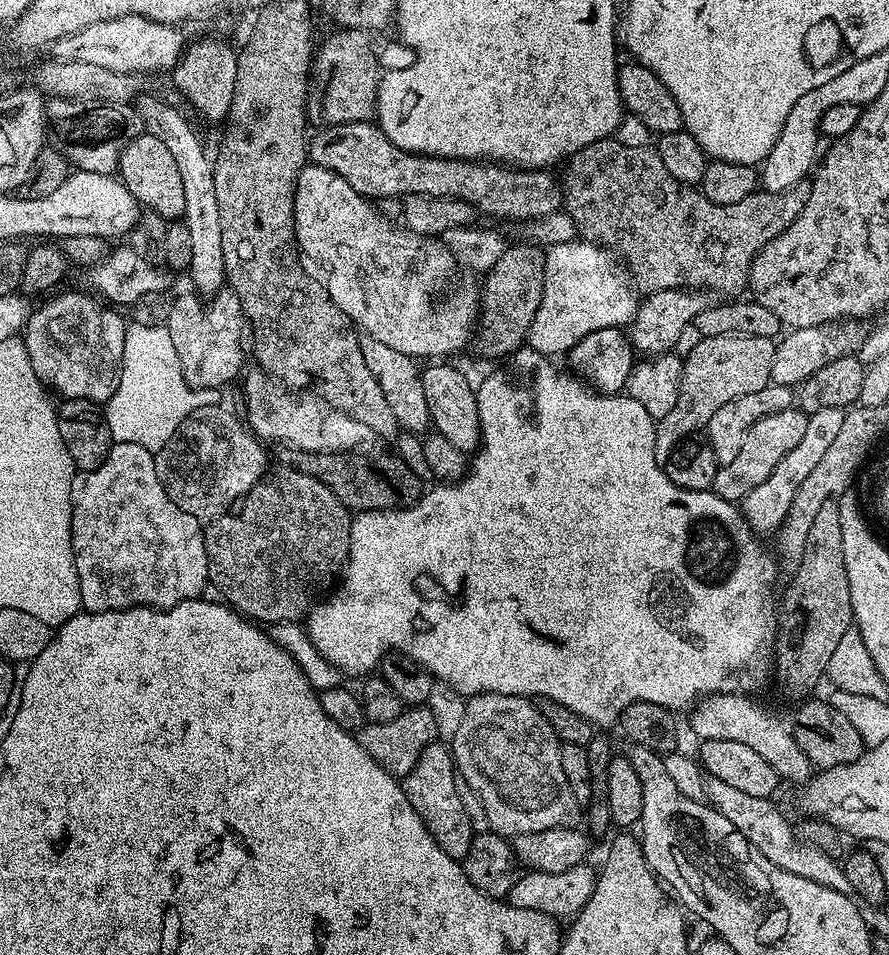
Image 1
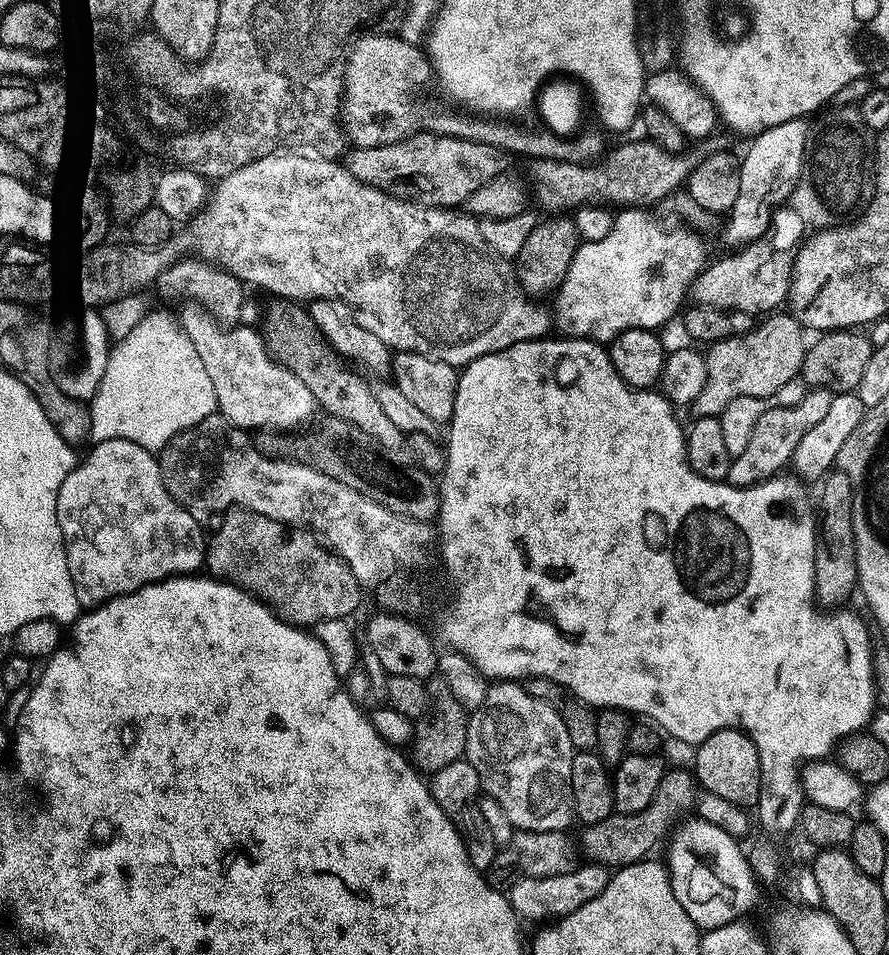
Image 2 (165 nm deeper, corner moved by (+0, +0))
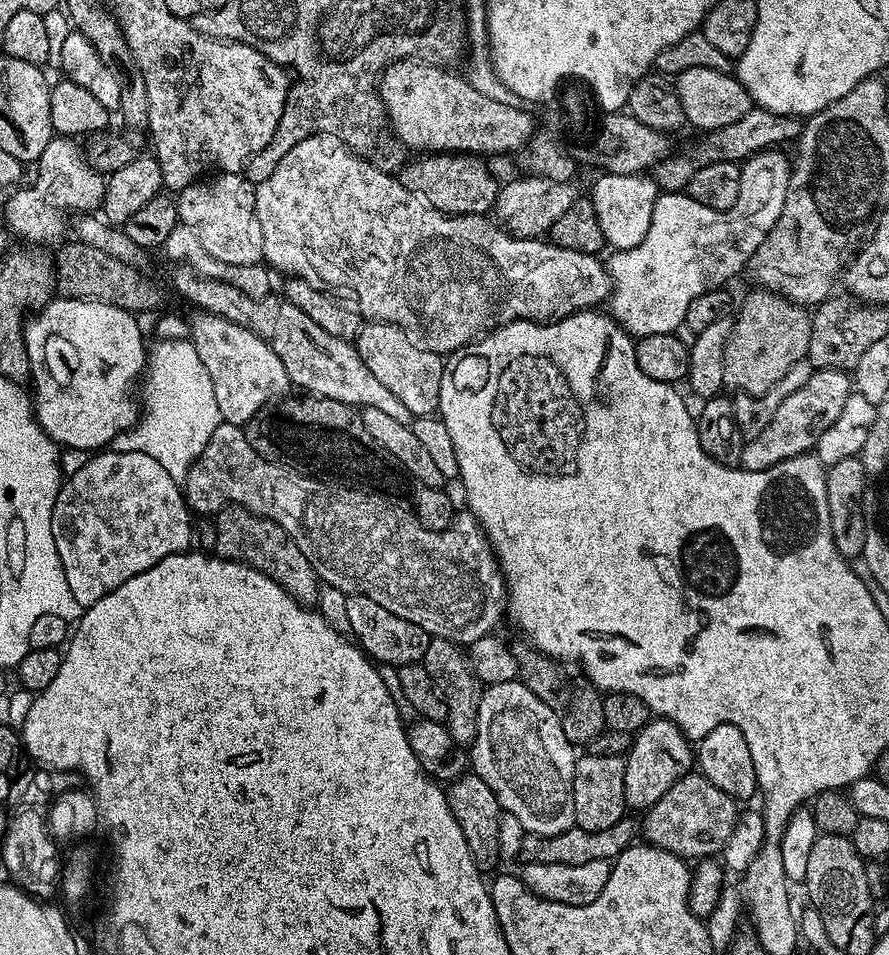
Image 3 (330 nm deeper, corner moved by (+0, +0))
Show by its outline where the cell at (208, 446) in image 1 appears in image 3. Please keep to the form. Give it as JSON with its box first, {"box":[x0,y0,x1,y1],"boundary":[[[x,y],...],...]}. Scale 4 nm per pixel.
{"box":[182,422,506,646],"boundary":[[[223,422],[210,435],[205,449],[189,466],[182,481],[182,491],[188,507],[193,513],[209,512],[215,514],[222,508],[235,506],[245,508],[259,516],[272,520],[312,561],[312,568],[325,585],[337,588],[340,594],[357,592],[366,598],[374,598],[378,606],[386,606],[390,614],[406,618],[406,622],[420,620],[425,632],[432,628],[429,637],[446,638],[450,642],[467,646],[478,642],[472,632],[448,632],[448,628],[464,628],[464,624],[484,624],[490,633],[502,620],[502,611],[506,606],[506,585],[504,573],[500,571],[492,545],[480,529],[477,520],[460,520],[460,524],[435,532],[423,529],[411,519],[403,520],[395,516],[384,504],[371,500],[367,491],[352,486],[341,486],[324,478],[305,474],[285,464],[275,464],[257,452],[255,443],[244,437],[245,429],[239,424]]]}

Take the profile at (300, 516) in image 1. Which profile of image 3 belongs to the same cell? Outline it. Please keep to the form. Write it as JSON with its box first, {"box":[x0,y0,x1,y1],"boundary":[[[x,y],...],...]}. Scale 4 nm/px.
{"box":[214,506,322,605],"boundary":[[[235,506],[220,509],[215,513],[214,520],[216,520],[215,555],[222,560],[233,560],[266,574],[266,578],[278,582],[282,590],[289,592],[299,604],[315,605],[316,595],[319,594],[320,588],[322,589],[321,581],[312,568],[311,559],[297,546],[294,538],[290,538],[286,530],[282,530],[282,526],[267,520],[265,516]]]}

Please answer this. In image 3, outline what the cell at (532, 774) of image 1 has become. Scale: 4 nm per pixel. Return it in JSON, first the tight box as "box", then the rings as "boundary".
{"box":[470,679,577,836],"boundary":[[[519,679],[489,684],[481,691],[480,705],[478,706],[478,734],[470,745],[470,768],[478,778],[482,778],[482,782],[486,782],[486,786],[490,786],[490,790],[494,790],[501,809],[514,814],[514,818],[518,818],[518,822],[522,822],[525,833],[533,832],[539,836],[553,836],[573,828],[576,819],[572,805],[572,779],[577,759],[577,749],[568,741],[566,734],[562,734],[562,722],[558,722],[558,714],[554,714],[554,710],[550,710],[550,706],[546,706],[546,702],[542,702],[542,698],[534,698],[534,694],[530,694],[530,690],[526,690],[526,686],[520,683]]]}

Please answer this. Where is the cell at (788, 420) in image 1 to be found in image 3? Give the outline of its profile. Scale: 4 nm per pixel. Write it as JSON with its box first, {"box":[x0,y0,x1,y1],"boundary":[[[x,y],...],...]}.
{"box":[739,368,854,472],"boundary":[[[839,368],[813,371],[803,386],[798,386],[798,390],[794,390],[794,394],[789,394],[782,401],[782,406],[778,406],[766,430],[762,430],[758,438],[745,443],[739,467],[748,472],[770,470],[770,466],[778,466],[778,462],[811,453],[823,432],[838,422],[838,414],[842,414],[842,406],[846,406],[846,398],[850,398],[853,391],[854,380],[847,371]]]}

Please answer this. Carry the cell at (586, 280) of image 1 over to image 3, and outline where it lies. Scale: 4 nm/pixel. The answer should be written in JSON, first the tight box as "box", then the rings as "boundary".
{"box":[606,150,790,338],"boundary":[[[780,150],[755,152],[743,161],[738,202],[719,212],[710,210],[710,206],[702,206],[702,202],[694,202],[687,191],[661,191],[657,195],[646,238],[630,250],[613,251],[612,257],[606,260],[610,281],[606,308],[629,336],[639,338],[650,334],[675,333],[676,327],[679,329],[686,318],[686,306],[690,306],[698,294],[723,289],[724,283],[735,272],[743,273],[747,269],[748,259],[758,246],[762,246],[766,234],[770,234],[774,222],[778,222],[778,214],[782,214],[782,206],[786,202],[790,160],[782,153]]]}

